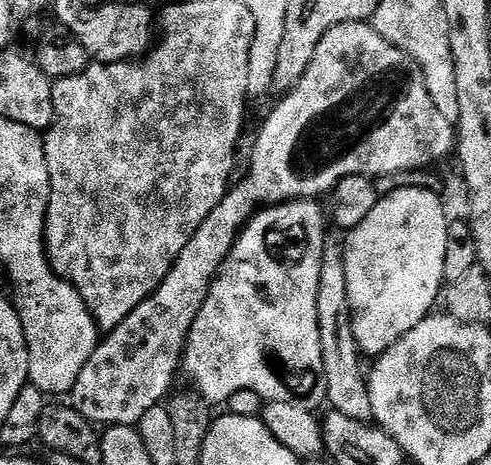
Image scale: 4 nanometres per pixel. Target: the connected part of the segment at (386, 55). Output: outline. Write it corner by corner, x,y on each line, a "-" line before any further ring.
365,21
341,23
325,34
313,51
309,71
282,98
283,101
267,117
259,129
255,150
251,153
251,170
244,181
236,180
228,189
225,199
209,211
209,219
197,227
197,235
189,239
185,251
177,255
177,263
165,275
161,287
141,303
117,328
100,340
89,363
81,367
77,383
71,388
69,404
96,427
108,425
138,426
141,415
149,407
164,404
172,396
175,376
180,376
183,352
187,350
187,337
193,323
211,290
211,284
231,254
235,240
247,222
264,207
284,205
287,201
319,199
330,194
341,179
361,175
378,179
401,171
427,169
434,161
452,156
457,145
457,129
447,122
447,113
435,106
427,90
421,67
405,51
393,47
376,31
374,24

